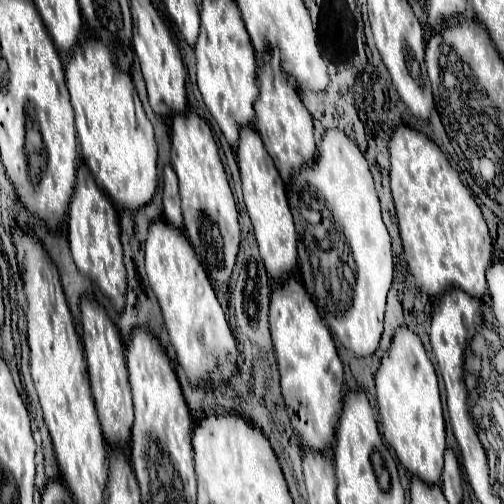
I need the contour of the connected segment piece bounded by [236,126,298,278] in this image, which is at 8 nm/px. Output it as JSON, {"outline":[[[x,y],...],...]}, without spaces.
{"outline":[[[252,126],[240,128],[240,144],[238,144],[238,168],[242,176],[242,194],[244,202],[254,226],[254,236],[258,242],[258,250],[264,262],[264,268],[270,278],[286,278],[290,276],[296,266],[296,230],[294,230],[294,220],[288,208],[284,184],[280,180],[278,170],[274,168],[272,158],[268,158],[264,144],[260,142],[260,136]]]}

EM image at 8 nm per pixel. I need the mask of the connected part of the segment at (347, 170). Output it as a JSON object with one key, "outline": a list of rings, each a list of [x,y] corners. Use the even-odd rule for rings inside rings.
{"outline":[[[328,130],[320,142],[316,162],[304,168],[302,176],[306,178],[310,190],[324,200],[324,206],[330,210],[334,224],[342,230],[344,238],[348,240],[350,254],[356,262],[352,304],[346,312],[342,312],[342,316],[326,314],[330,332],[342,342],[344,348],[348,348],[356,356],[374,354],[382,336],[382,318],[386,308],[386,294],[394,278],[394,262],[390,236],[382,222],[380,202],[374,190],[374,178],[368,170],[368,162],[360,148],[344,132]]]}

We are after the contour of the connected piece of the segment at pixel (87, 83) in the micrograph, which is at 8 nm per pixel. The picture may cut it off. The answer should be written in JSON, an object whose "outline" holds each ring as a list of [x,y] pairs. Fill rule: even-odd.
{"outline":[[[92,36],[80,40],[66,68],[66,86],[74,106],[74,122],[82,158],[98,188],[126,210],[146,206],[158,186],[154,128],[142,108],[128,74],[116,70],[112,54]]]}

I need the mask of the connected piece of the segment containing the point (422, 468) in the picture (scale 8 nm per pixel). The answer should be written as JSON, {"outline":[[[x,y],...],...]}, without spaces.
{"outline":[[[406,326],[396,330],[392,346],[382,358],[374,382],[378,414],[384,426],[384,440],[394,448],[400,464],[410,474],[418,476],[428,486],[438,486],[442,474],[442,456],[446,448],[438,378],[420,338]]]}

